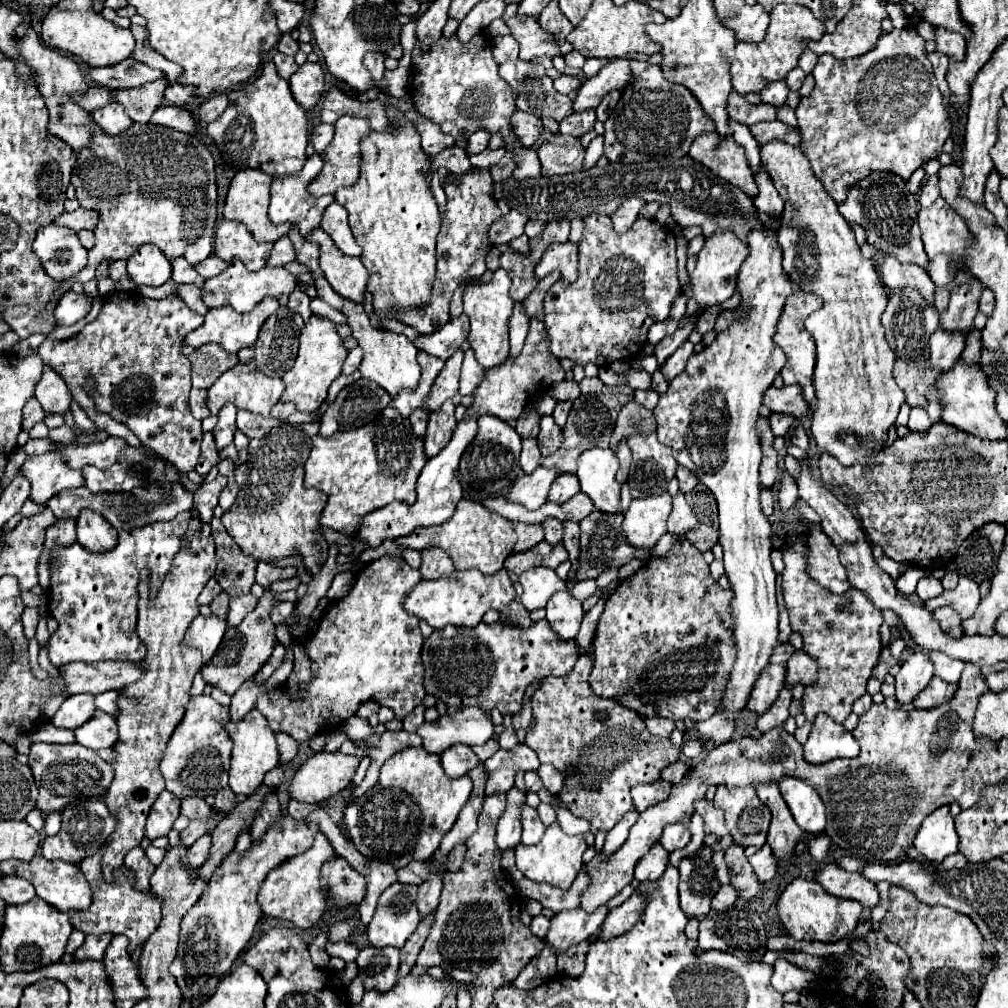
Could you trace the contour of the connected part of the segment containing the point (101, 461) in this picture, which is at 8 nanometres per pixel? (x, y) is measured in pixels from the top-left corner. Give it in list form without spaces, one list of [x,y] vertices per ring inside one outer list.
[[[107,438],[105,442],[93,442],[93,444],[71,444],[71,446],[55,446],[53,450],[65,458],[65,464],[73,470],[81,470],[83,466],[95,466],[95,468],[109,468],[117,462],[119,452],[127,446],[121,438]]]

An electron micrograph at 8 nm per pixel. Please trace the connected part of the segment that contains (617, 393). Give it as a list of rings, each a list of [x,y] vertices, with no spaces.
[[[621,384],[621,386],[603,386],[603,390],[597,392],[597,394],[579,396],[573,402],[573,408],[569,412],[567,424],[563,428],[563,438],[565,438],[563,446],[555,454],[541,458],[541,466],[557,468],[557,470],[567,472],[567,474],[575,474],[575,470],[577,470],[577,458],[579,458],[581,452],[591,450],[595,446],[597,448],[609,448],[609,438],[611,438],[611,432],[615,428],[617,414],[631,400],[633,400],[633,388],[629,388],[625,384]]]

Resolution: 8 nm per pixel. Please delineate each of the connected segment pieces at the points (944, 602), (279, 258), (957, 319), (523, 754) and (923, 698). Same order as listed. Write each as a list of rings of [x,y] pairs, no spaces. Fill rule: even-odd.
[[[961,576],[959,586],[955,590],[945,590],[941,596],[927,600],[923,606],[929,612],[933,612],[935,608],[941,608],[941,606],[953,606],[953,610],[957,610],[957,614],[965,620],[965,618],[973,616],[973,612],[979,606],[979,600],[981,600],[979,586],[971,578]]]
[[[287,236],[279,238],[275,244],[273,244],[273,250],[271,250],[271,256],[267,260],[267,266],[285,266],[289,262],[295,260],[295,254],[293,254],[293,244],[289,242]]]
[[[971,280],[965,284],[959,284],[951,290],[949,308],[941,314],[941,328],[953,332],[969,334],[973,326],[973,318],[979,310],[979,298],[981,298],[983,284],[979,280]]]
[[[519,743],[513,750],[497,750],[489,760],[483,762],[487,774],[485,794],[491,796],[497,792],[509,792],[513,788],[517,770],[537,770],[537,766],[539,760],[527,744]]]
[[[937,676],[931,678],[931,682],[927,684],[927,688],[913,700],[913,706],[919,708],[919,710],[931,710],[931,708],[937,708],[945,702],[949,702],[949,698],[953,698],[957,686],[955,684],[949,684]]]

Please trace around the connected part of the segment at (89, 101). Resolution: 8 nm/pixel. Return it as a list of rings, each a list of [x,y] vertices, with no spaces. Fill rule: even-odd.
[[[89,86],[89,90],[85,92],[85,96],[77,98],[77,104],[85,110],[97,110],[97,108],[103,108],[109,104],[109,98],[111,98],[111,90],[103,88],[103,86]]]

